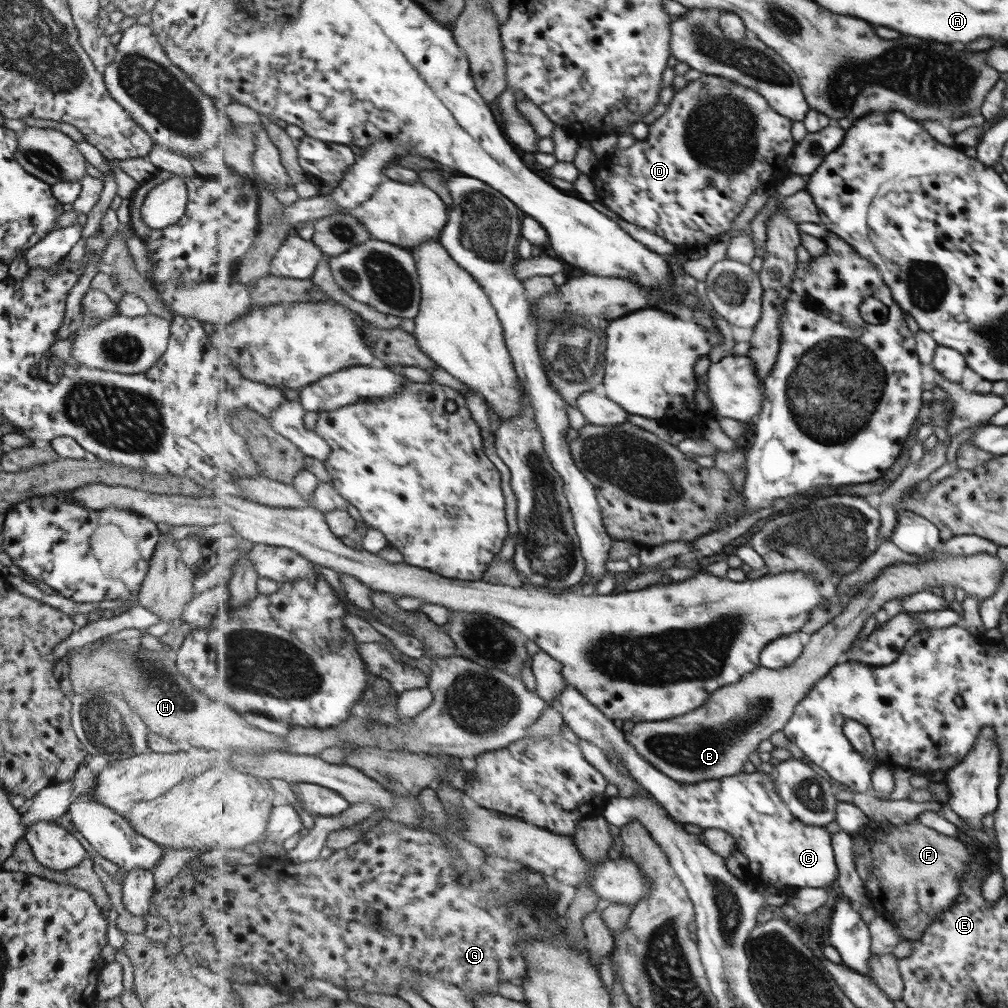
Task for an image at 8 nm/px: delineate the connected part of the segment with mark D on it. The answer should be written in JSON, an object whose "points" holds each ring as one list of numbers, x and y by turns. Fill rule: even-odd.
{"points":[[701,74,698,79,687,83,681,90,675,92,674,97,667,105,667,110,648,125,648,135,644,139,634,142,626,149,619,149,613,154,610,160,609,175,600,176,597,179,599,188,598,204,602,208,609,208,619,214,625,221,645,228,674,245,707,244,707,242,711,242,709,238,727,232,731,222,743,212,745,204,749,202,749,196,753,196,759,186,770,184,771,187,776,188,783,178,787,178,792,173,788,160,797,145,793,140,793,134,791,134,793,132,793,122,788,116,778,113,760,92,737,81,725,80,724,77,715,75]]}

